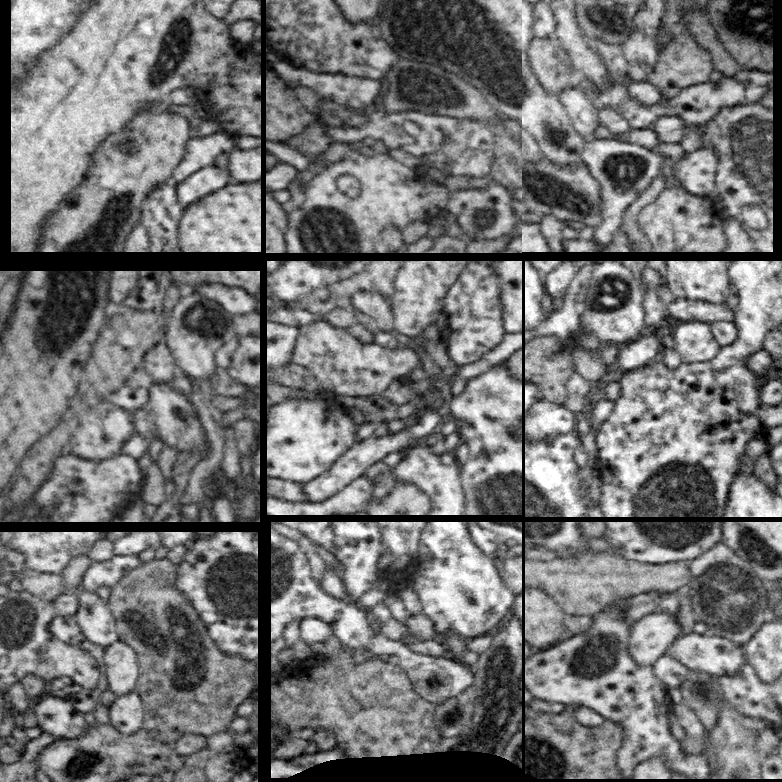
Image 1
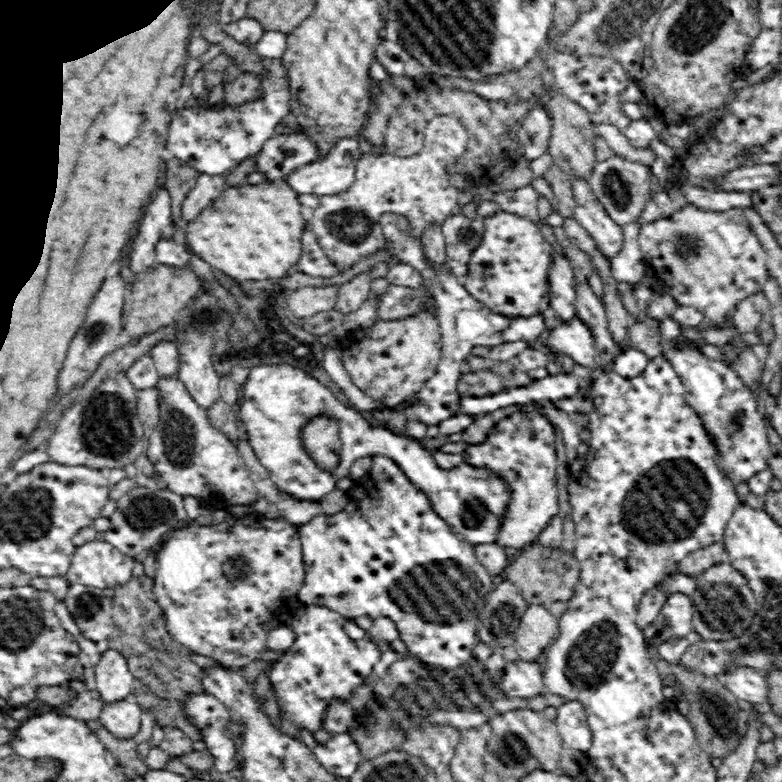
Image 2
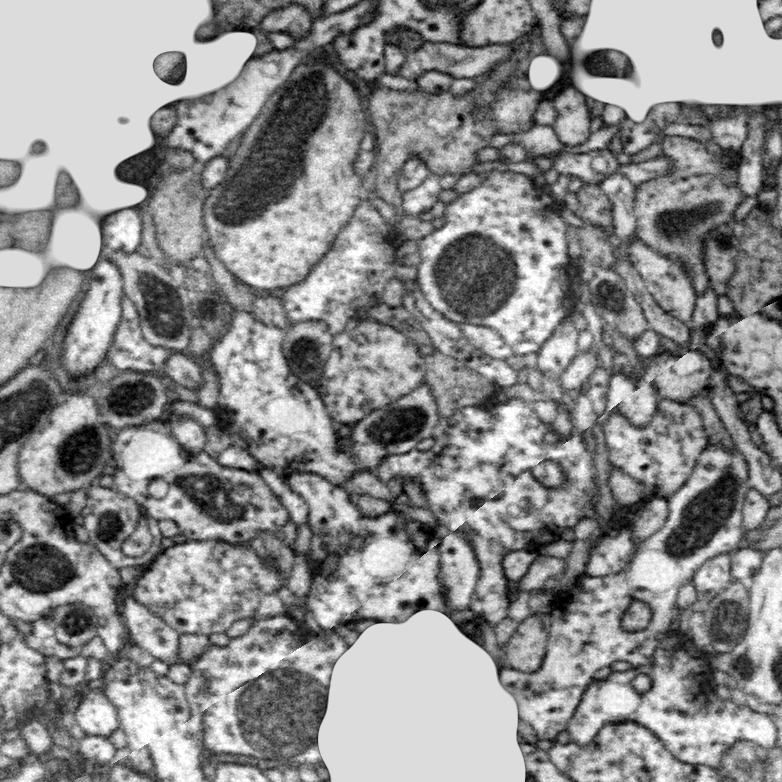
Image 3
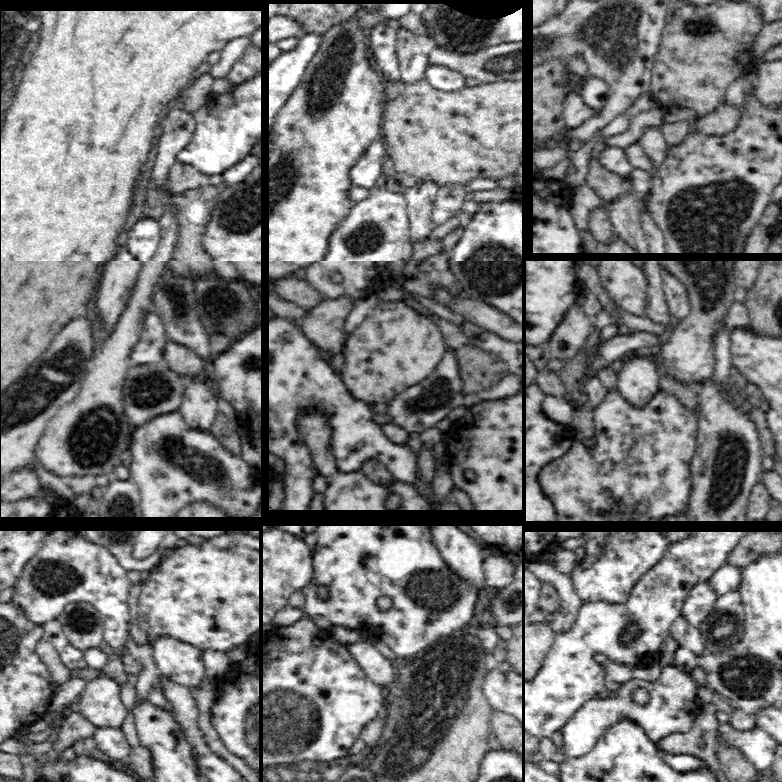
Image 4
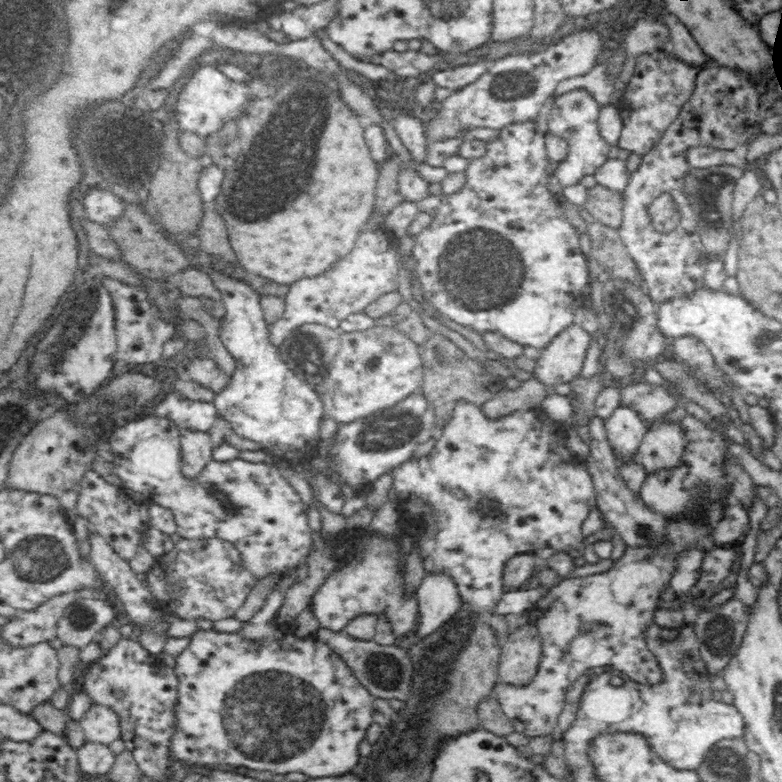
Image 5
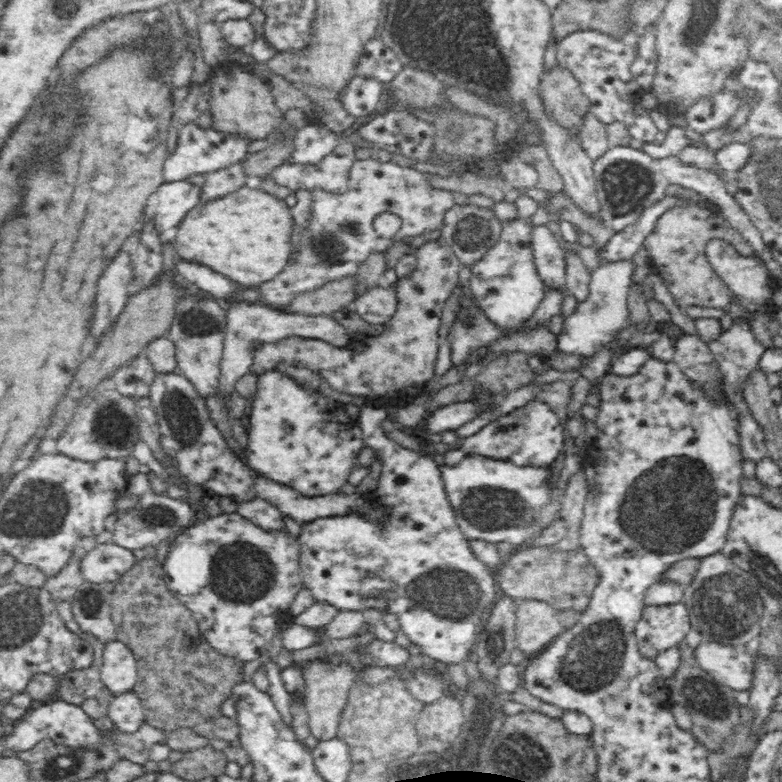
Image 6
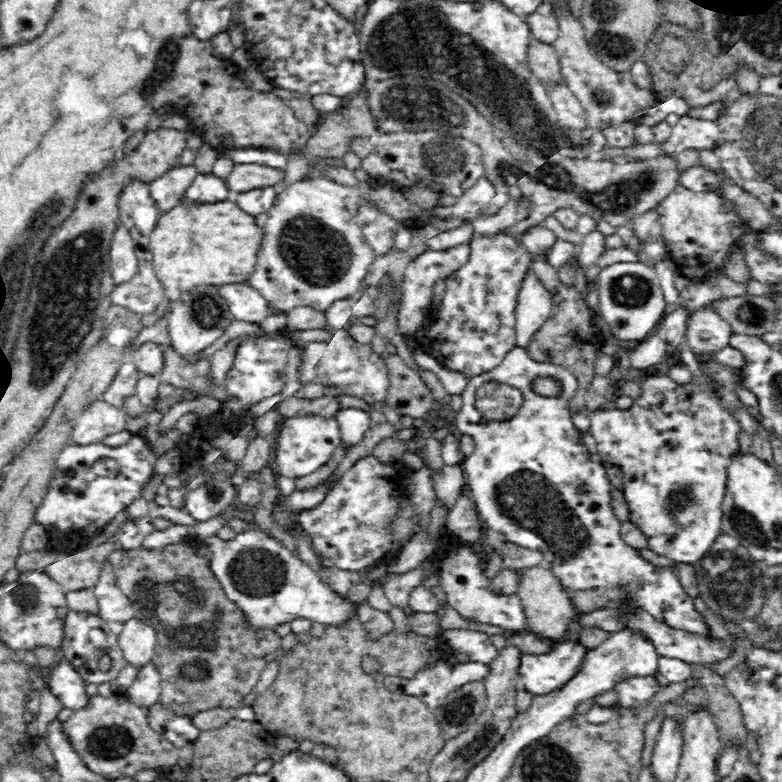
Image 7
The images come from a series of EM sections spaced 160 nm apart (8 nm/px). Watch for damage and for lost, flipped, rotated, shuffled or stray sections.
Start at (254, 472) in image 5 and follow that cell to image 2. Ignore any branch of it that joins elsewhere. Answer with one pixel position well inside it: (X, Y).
(177, 448)

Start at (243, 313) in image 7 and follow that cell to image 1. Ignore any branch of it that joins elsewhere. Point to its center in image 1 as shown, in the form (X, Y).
(236, 301)

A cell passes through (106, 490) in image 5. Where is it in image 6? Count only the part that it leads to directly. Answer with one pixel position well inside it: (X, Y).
(156, 516)

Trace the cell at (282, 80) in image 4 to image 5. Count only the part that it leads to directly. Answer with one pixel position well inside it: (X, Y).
(210, 98)

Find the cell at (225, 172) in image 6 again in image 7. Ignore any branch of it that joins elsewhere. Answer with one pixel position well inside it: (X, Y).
(244, 177)

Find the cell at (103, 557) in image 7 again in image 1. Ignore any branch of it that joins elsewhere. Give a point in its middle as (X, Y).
(46, 586)

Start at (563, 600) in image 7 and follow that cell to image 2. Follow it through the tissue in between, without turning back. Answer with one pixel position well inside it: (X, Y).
(538, 627)

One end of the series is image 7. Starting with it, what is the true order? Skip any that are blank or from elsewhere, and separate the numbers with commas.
7, 1, 6, 2, 4, 3, 5

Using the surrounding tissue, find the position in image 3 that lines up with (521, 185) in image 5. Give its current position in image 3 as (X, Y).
(514, 190)

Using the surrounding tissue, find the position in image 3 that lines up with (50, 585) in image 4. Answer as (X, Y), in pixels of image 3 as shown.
(45, 581)

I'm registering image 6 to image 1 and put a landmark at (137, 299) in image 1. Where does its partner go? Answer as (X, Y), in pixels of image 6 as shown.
(138, 289)

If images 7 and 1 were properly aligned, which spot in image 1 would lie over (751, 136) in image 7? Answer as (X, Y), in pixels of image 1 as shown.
(732, 133)

